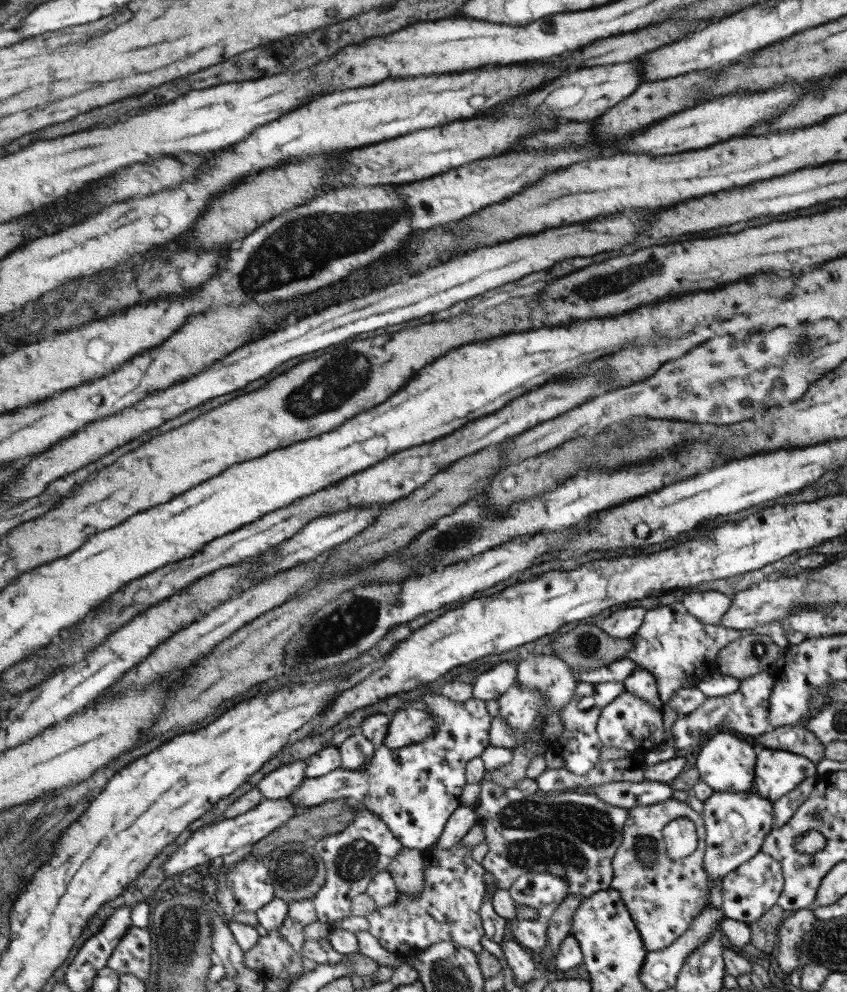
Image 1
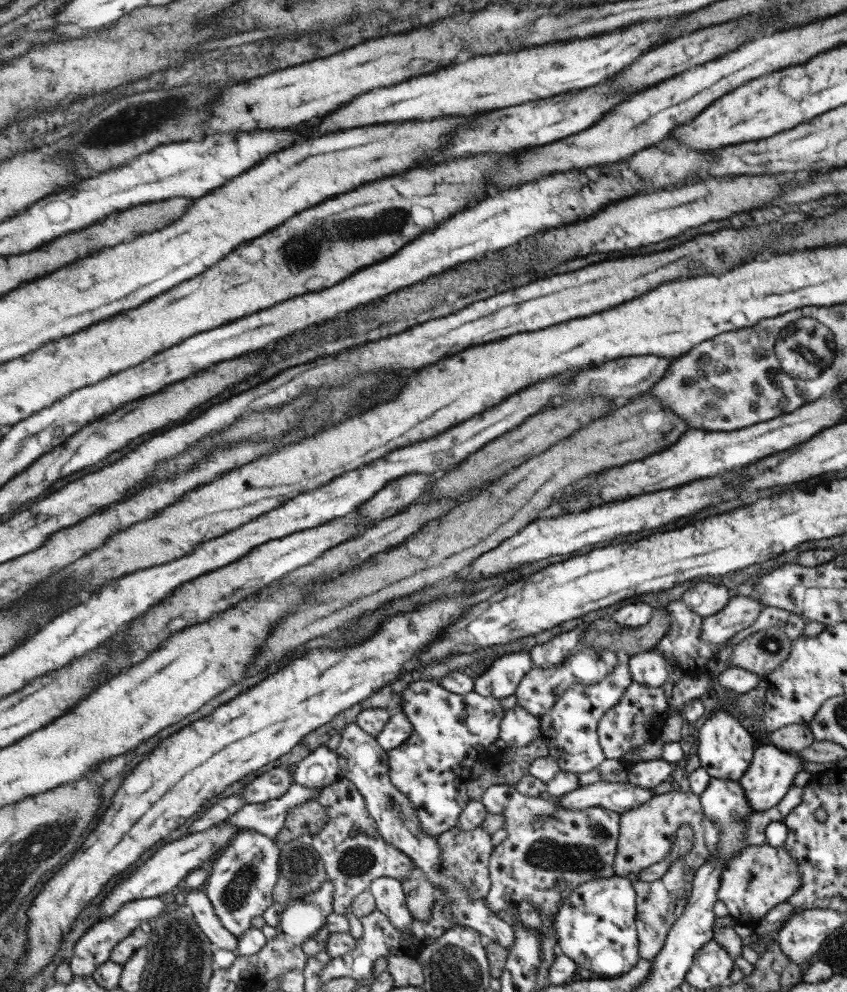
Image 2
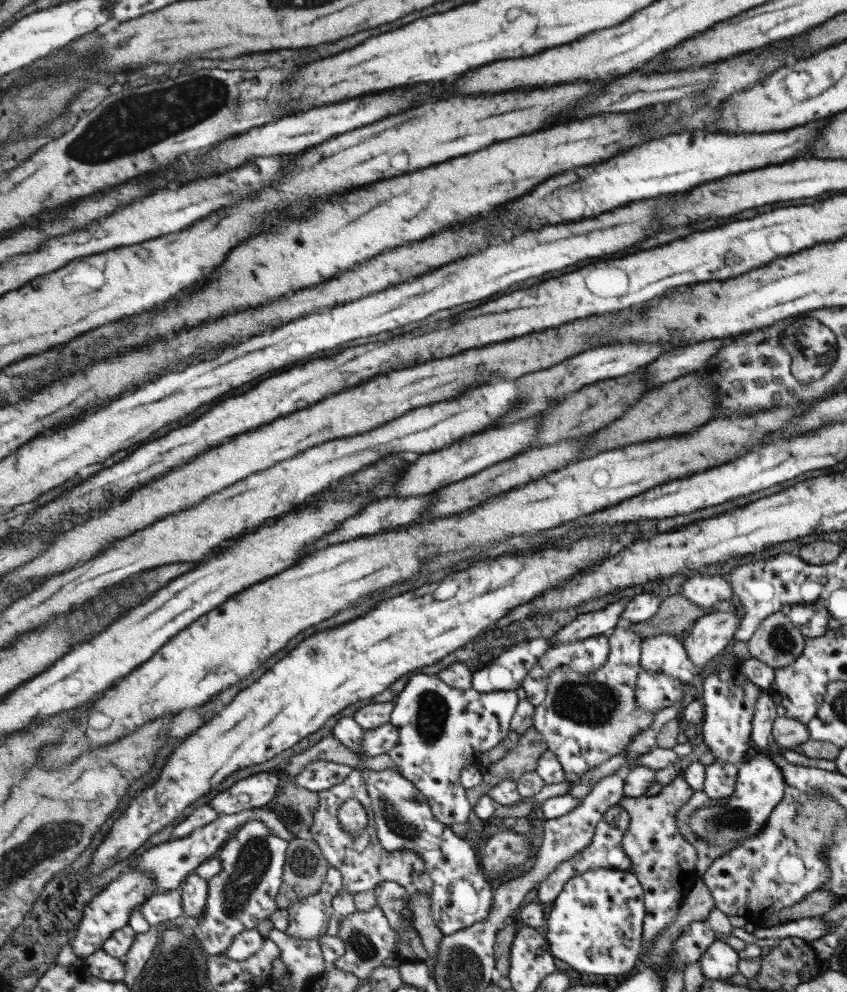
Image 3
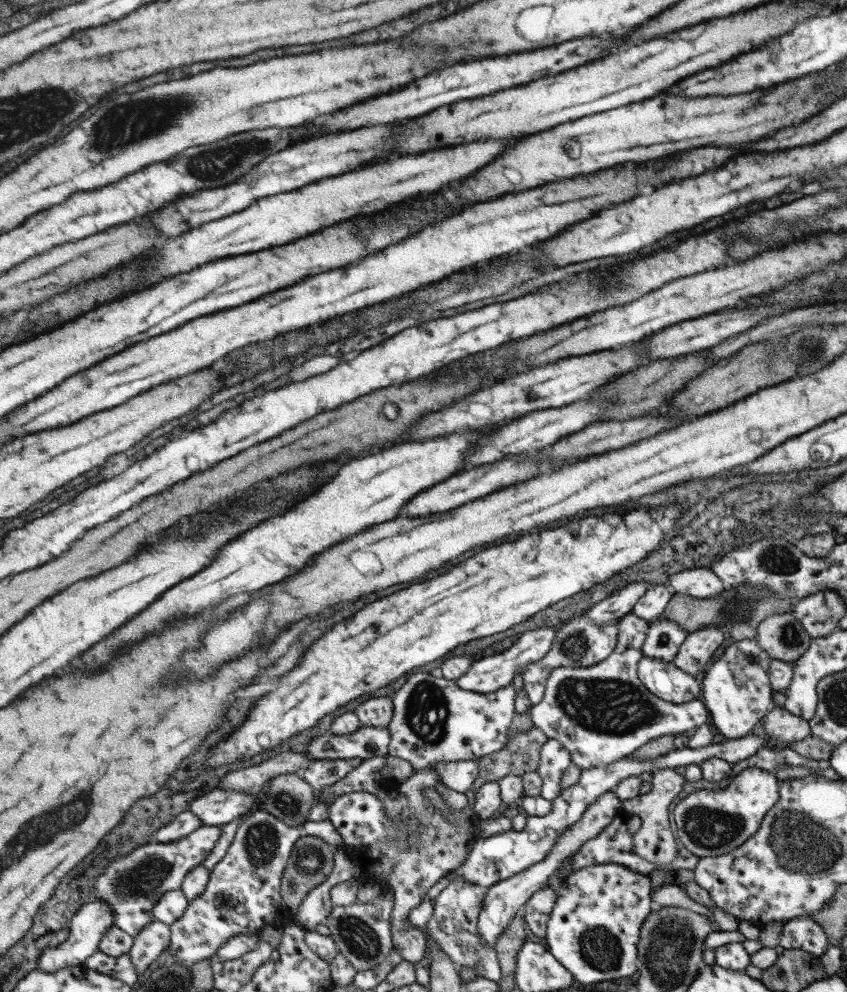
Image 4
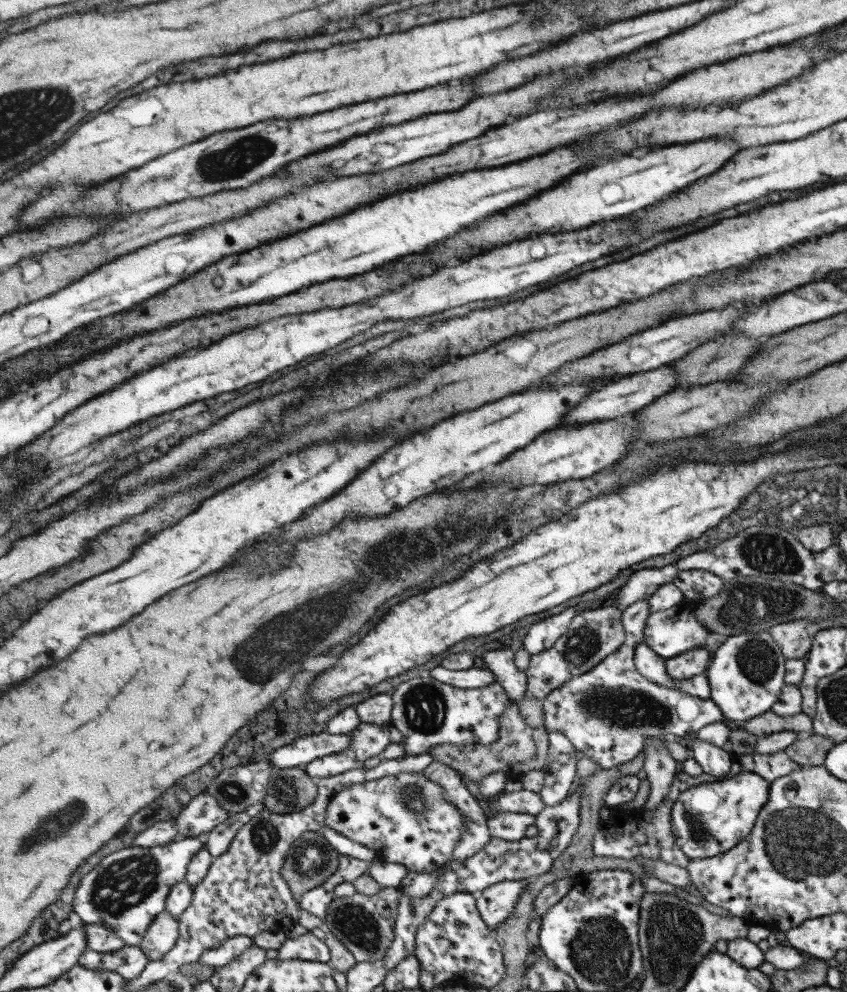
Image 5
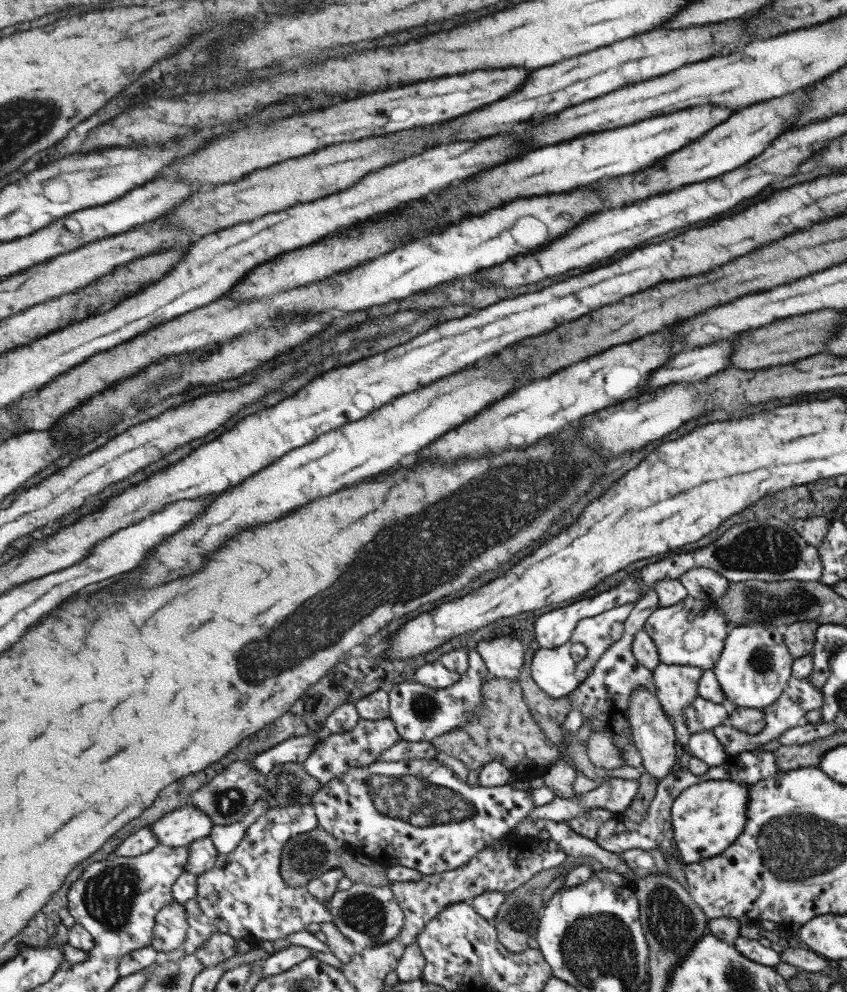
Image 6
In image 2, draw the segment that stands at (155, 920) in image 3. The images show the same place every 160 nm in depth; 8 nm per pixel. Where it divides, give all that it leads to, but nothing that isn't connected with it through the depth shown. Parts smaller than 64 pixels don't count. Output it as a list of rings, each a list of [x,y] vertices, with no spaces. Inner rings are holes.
[[[169,896],[144,898],[136,901],[127,902],[122,909],[118,910],[116,915],[108,916],[100,920],[96,925],[90,927],[83,938],[74,948],[74,957],[69,960],[74,975],[93,976],[94,972],[102,967],[110,959],[113,949],[128,936],[134,933],[136,928],[141,926],[141,922],[158,917],[169,910],[172,906]]]

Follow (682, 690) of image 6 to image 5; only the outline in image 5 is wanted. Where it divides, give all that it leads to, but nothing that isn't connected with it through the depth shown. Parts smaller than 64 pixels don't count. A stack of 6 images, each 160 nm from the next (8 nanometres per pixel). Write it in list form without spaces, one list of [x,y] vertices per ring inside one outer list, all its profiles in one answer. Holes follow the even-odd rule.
[[[693,647],[690,651],[665,659],[664,665],[671,682],[679,683],[702,674],[709,661],[707,647]]]

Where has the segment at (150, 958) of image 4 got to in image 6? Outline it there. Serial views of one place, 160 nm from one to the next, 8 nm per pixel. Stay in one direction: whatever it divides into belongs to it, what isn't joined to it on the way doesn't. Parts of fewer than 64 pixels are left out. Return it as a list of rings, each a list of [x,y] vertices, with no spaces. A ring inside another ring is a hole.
[[[174,900],[156,916],[154,939],[150,946],[162,955],[182,948],[189,932],[186,907]]]

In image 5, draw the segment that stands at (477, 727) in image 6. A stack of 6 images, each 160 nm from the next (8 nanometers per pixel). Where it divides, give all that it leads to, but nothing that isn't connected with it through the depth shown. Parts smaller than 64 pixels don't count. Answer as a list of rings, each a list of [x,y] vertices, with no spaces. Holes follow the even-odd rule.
[[[508,701],[503,714],[500,716],[497,741],[491,745],[439,745],[433,748],[428,755],[436,761],[451,767],[459,772],[465,781],[479,782],[489,773],[501,772],[508,776],[511,773],[527,773],[531,770],[541,770],[547,760],[548,732],[541,725],[529,727],[519,714],[515,701]]]

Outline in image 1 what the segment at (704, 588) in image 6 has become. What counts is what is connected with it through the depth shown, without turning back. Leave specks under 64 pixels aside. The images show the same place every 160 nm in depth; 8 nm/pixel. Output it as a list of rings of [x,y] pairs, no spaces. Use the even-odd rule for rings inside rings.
[[[690,592],[680,601],[685,610],[701,624],[717,625],[731,600],[721,592]]]

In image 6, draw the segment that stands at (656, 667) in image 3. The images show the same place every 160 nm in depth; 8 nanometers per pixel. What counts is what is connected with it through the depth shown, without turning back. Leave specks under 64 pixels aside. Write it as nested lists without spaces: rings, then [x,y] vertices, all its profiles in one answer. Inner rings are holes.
[[[689,595],[677,604],[657,607],[645,619],[643,629],[655,645],[659,663],[697,667],[702,671],[712,670],[727,634],[723,613],[718,611],[714,600],[697,599]]]

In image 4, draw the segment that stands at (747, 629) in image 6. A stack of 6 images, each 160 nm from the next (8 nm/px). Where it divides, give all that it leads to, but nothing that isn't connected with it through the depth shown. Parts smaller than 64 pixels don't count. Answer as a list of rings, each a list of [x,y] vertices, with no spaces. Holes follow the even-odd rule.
[[[755,638],[735,641],[718,658],[699,676],[701,701],[716,734],[723,739],[739,739],[750,734],[766,712],[775,706],[768,679],[768,664],[773,658],[756,643]]]

